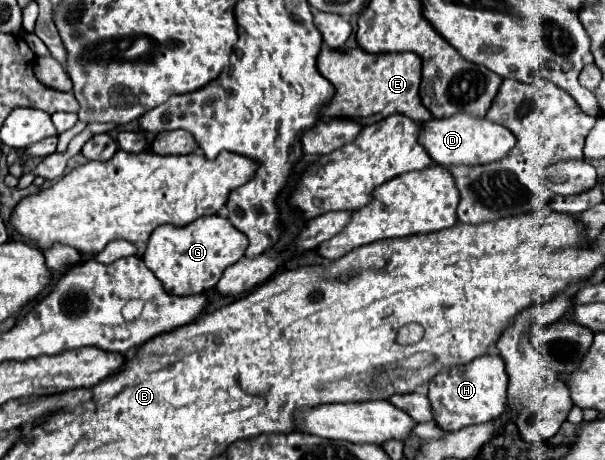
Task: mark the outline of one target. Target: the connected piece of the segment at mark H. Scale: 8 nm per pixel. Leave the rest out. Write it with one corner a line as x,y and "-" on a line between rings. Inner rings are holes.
482,355
464,367
440,371
440,375
428,383
428,399
436,425
444,431
458,431
468,425
496,419
506,409
506,387
508,375
504,371
504,361
498,355

